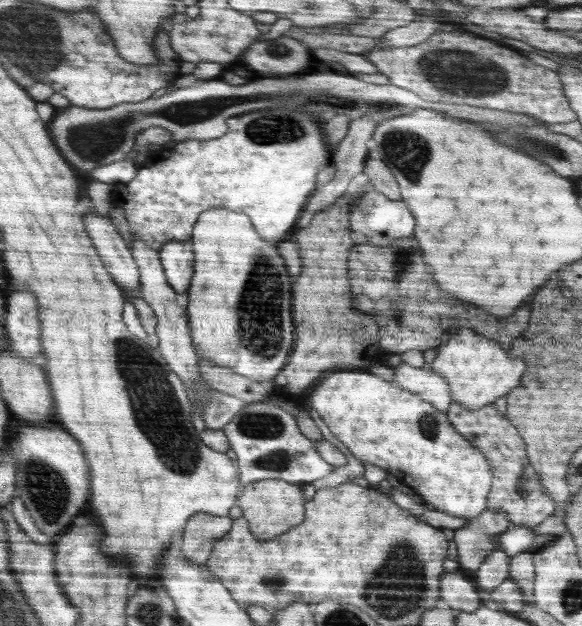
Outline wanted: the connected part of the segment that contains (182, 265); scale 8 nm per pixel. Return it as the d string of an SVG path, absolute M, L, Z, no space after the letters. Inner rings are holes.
M172 243L172 247L162 247L159 251L161 264L169 287L176 293L184 293L194 277L195 257L192 251L184 249L184 243Z

